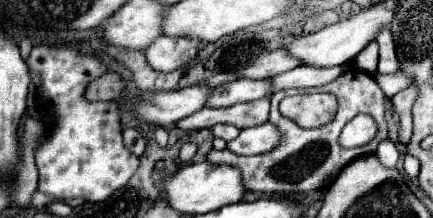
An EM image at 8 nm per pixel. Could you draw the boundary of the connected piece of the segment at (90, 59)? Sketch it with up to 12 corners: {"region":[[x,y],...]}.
{"region":[[33,46],[41,110],[39,190],[107,200],[139,168],[119,104],[89,102],[93,54]]}

